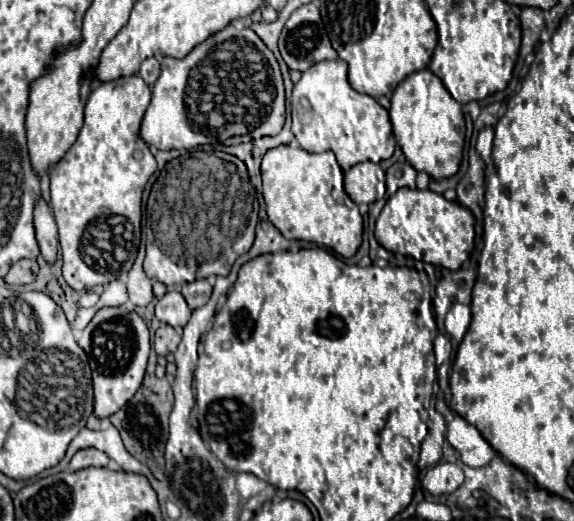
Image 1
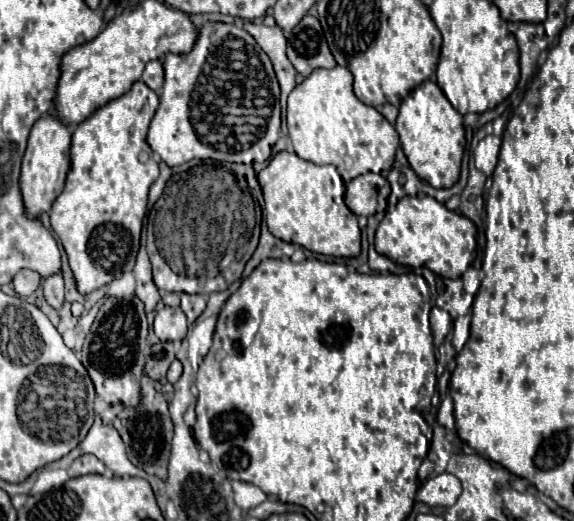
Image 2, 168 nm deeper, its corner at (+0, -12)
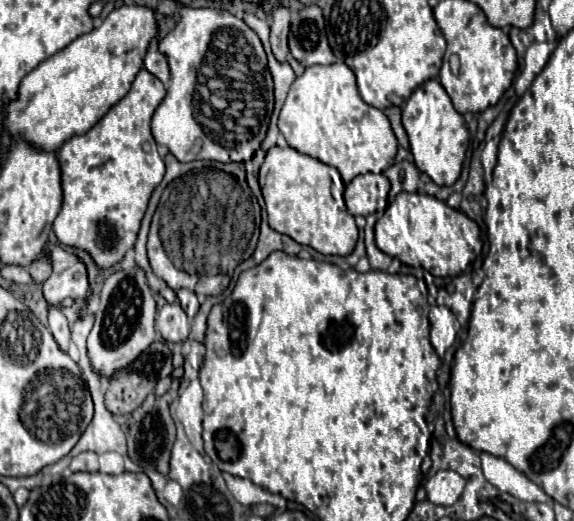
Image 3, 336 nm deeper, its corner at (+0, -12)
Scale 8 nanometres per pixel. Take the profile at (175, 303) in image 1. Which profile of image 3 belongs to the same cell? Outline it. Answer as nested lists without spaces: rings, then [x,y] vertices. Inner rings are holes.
[[[166,304],[158,310],[156,316],[156,330],[166,342],[182,342],[190,334],[188,318],[178,304]]]

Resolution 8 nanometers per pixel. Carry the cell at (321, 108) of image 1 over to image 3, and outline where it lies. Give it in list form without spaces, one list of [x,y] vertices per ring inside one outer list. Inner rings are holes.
[[[344,62],[308,66],[288,92],[278,118],[278,128],[294,150],[338,168],[346,184],[358,174],[378,174],[386,170],[396,158],[398,142],[388,118],[382,110],[360,98],[356,76]]]

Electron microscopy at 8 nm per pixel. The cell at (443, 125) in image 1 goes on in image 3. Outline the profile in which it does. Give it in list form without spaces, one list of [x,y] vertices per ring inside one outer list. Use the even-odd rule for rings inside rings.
[[[432,78],[412,92],[412,96],[402,106],[402,124],[410,140],[410,152],[414,156],[416,168],[428,174],[438,186],[452,186],[460,176],[470,136],[462,114],[454,110],[438,80]]]

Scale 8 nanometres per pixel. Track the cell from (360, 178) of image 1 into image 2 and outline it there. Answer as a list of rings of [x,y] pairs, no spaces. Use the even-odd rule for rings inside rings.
[[[368,172],[348,182],[344,202],[356,216],[372,216],[385,211],[389,194],[387,180],[380,174]]]

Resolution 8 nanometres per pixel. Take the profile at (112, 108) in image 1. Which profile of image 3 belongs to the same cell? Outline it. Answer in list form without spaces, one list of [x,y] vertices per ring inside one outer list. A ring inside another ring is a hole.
[[[140,70],[130,92],[118,104],[86,134],[72,136],[58,150],[64,202],[54,220],[54,234],[60,244],[88,252],[100,270],[112,268],[134,248],[150,194],[164,176],[164,162],[150,134],[152,114],[164,94],[160,80]]]

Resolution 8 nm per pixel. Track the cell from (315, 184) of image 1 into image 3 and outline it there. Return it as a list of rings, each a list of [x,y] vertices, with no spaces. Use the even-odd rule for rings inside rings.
[[[274,146],[268,150],[260,168],[260,188],[266,202],[268,222],[276,232],[290,236],[298,244],[310,246],[320,254],[346,256],[354,250],[359,228],[356,228],[354,216],[347,210],[345,184],[336,168],[300,154],[294,148]]]

